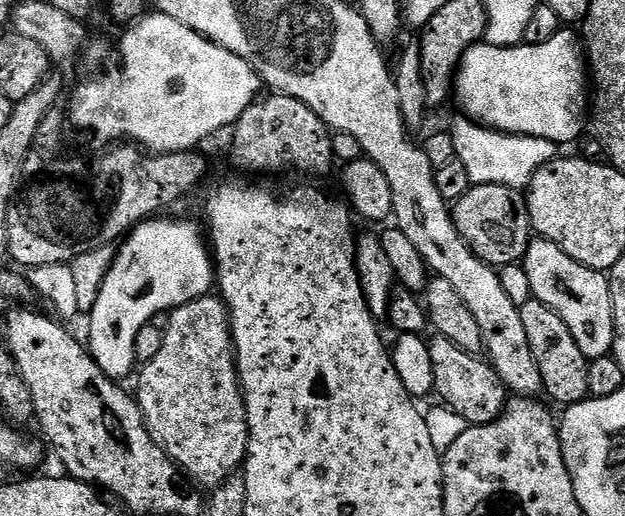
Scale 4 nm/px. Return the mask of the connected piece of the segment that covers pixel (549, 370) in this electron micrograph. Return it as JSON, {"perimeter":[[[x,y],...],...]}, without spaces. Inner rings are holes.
{"perimeter":[[[534,297],[519,305],[519,312],[525,337],[529,337],[529,349],[533,352],[533,361],[537,361],[537,369],[541,372],[543,391],[548,395],[546,398],[552,404],[582,403],[588,398],[589,360],[585,357],[585,353],[581,353],[573,333],[569,333],[569,325],[565,325],[565,321],[561,321],[561,317],[557,317],[557,313],[549,309],[549,305]]]}

